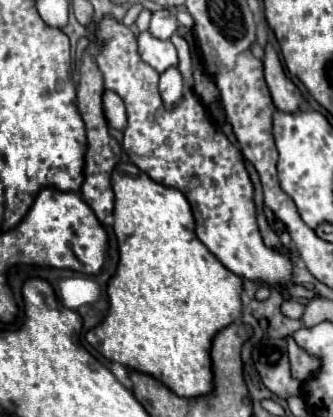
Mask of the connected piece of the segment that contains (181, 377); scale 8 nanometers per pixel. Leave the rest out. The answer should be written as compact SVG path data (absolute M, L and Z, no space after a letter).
M119 163L113 169L111 187L115 193L113 231L119 243L119 263L115 275L107 283L109 311L93 329L99 339L99 351L109 361L117 361L127 369L155 377L179 397L207 395L213 389L209 339L213 339L221 327L239 319L243 281L197 239L193 231L191 205L179 189L153 181L133 163Z

